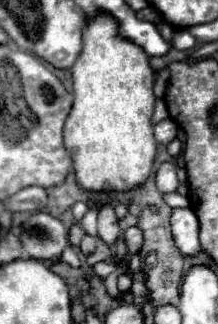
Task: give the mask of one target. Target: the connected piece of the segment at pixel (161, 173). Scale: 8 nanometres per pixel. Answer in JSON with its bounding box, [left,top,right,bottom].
[156,161,180,193]

